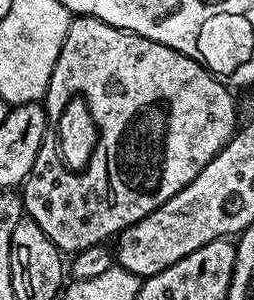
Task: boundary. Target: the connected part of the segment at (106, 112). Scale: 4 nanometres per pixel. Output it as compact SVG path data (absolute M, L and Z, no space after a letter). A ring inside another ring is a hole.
M73 18L70 29L66 33L66 41L62 45L62 53L58 53L54 73L50 73L48 92L42 100L44 112L48 115L49 124L56 125L59 121L61 108L64 108L70 99L79 97L88 103L89 112L96 123L99 139L89 163L84 165L82 169L69 169L61 159L57 136L52 133L45 135L44 143L38 149L38 157L34 161L34 169L30 169L30 173L22 184L22 207L27 218L34 220L38 229L42 229L42 233L46 233L46 237L50 237L50 241L54 241L54 245L64 253L75 253L82 249L107 244L109 240L125 231L127 227L134 226L138 221L142 221L142 217L154 213L154 209L158 209L163 203L170 201L170 197L174 197L174 193L186 189L186 185L190 185L190 181L194 181L194 177L198 177L198 173L202 173L202 169L206 169L208 162L232 140L232 136L238 130L238 122L236 123L236 103L232 100L231 94L233 95L233 92L221 80L217 79L203 63L186 57L180 51L175 51L149 39L143 39L141 35L131 35L128 31L106 25L101 19Z

